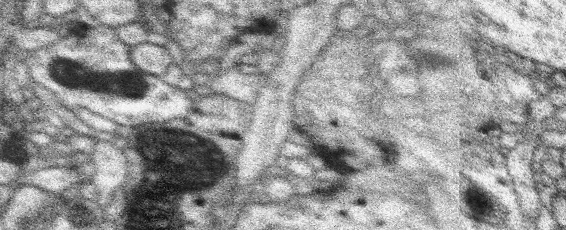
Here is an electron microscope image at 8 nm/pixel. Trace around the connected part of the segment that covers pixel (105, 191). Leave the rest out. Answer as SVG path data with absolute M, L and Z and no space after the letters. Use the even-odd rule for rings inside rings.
M95 136L93 138L96 143L89 157L89 164L94 170L91 182L97 189L98 204L104 210L106 205L112 201L116 189L125 185L129 173L129 163L122 145L116 145L116 141L102 141L102 139L98 139Z

